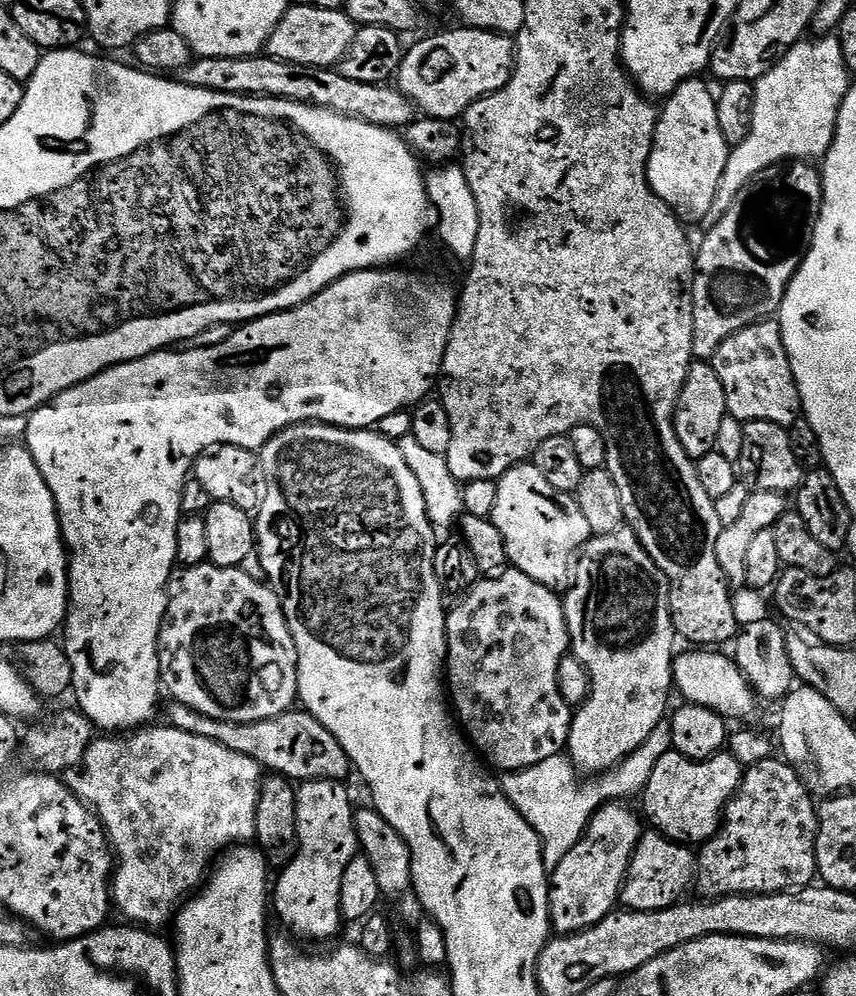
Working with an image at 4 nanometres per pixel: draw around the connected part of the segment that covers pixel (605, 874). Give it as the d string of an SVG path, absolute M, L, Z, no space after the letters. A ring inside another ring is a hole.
M613 802L604 804L592 815L592 821L588 824L588 829L584 831L584 836L558 862L558 866L550 874L550 887L548 890L548 919L553 933L570 936L573 932L584 932L590 926L602 922L620 904L620 891L624 885L624 879L628 873L628 863L638 846L642 835L640 828L641 817L628 809L629 805L624 802Z

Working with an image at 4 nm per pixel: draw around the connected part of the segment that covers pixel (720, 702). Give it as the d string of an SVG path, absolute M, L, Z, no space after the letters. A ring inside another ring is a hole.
M688 650L672 662L672 682L677 693L681 692L689 704L713 708L719 716L748 716L758 705L758 697L748 685L748 679L731 655L723 656L720 650Z

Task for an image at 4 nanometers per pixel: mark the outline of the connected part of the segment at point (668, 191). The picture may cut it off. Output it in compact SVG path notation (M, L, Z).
M693 78L682 82L682 86L675 88L671 96L663 101L664 108L662 104L658 112L656 133L652 135L652 153L648 159L648 185L652 187L652 192L670 205L672 213L688 226L702 223L711 214L712 208L714 212L717 207L718 182L722 182L730 151L726 138L722 138L722 126L718 126L716 96L702 81Z

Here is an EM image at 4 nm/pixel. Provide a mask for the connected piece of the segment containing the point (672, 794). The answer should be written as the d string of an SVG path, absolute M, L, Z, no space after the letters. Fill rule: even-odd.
M675 750L662 754L650 782L642 793L643 815L661 836L685 846L700 846L720 828L724 807L738 790L742 766L731 754L717 754L709 760L687 760Z

